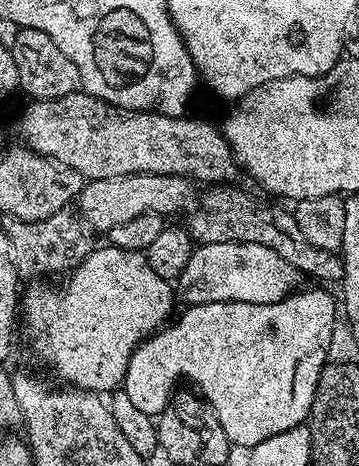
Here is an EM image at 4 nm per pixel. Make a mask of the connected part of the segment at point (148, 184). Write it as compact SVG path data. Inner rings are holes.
M138 173L126 177L90 179L85 182L78 196L78 204L80 203L78 215L93 232L100 231L100 233L114 229L114 225L123 225L133 217L142 217L142 213L154 213L165 217L180 214L183 216L198 202L198 191L195 189L197 190L193 180L186 179L183 175Z

